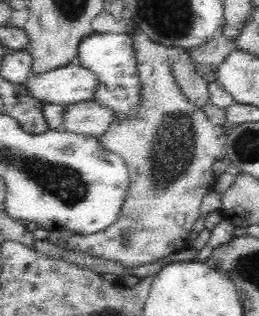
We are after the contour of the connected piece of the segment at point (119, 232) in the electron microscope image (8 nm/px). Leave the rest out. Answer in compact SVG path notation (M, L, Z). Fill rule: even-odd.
M131 21L129 37L136 51L136 69L139 78L137 103L131 111L115 112L115 119L110 123L109 129L95 137L99 147L121 156L127 166L129 185L125 191L123 205L115 221L97 233L77 235L76 231L71 231L73 235L67 237L69 231L59 231L55 228L55 231L48 231L47 239L67 249L79 249L91 256L114 260L127 268L135 268L183 251L188 241L195 236L193 224L199 216L201 201L214 189L216 182L214 165L217 161L226 160L228 134L223 131L223 125L209 121L199 106L193 104L176 84L168 63L168 46L153 41L133 21Z

